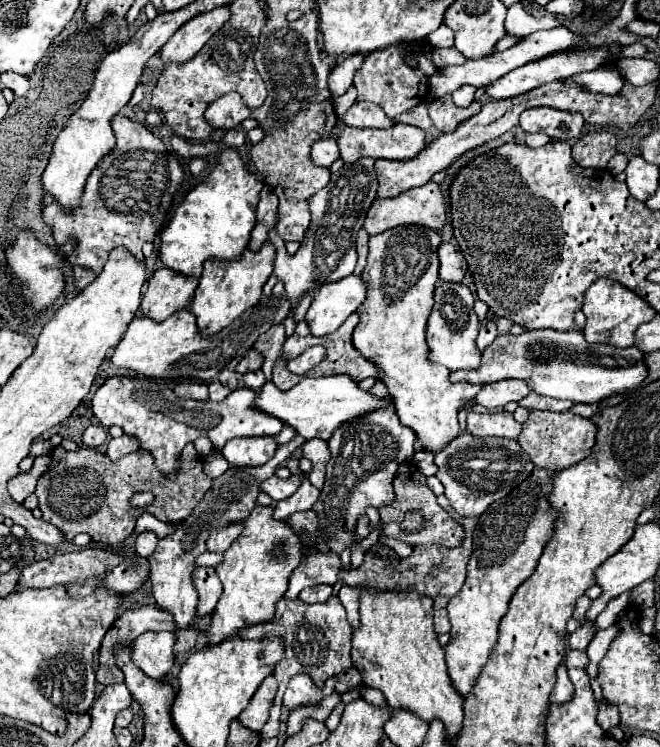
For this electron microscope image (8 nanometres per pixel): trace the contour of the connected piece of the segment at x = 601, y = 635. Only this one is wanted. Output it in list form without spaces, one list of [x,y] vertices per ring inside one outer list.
[[[614,623],[612,627],[608,627],[608,629],[604,629],[604,631],[598,631],[596,637],[590,641],[590,645],[588,645],[588,649],[586,649],[586,651],[588,651],[588,657],[590,657],[590,667],[588,667],[590,679],[596,677],[596,673],[598,673],[598,663],[602,661],[602,657],[606,655],[610,643],[616,639],[618,633],[620,633],[620,625]]]

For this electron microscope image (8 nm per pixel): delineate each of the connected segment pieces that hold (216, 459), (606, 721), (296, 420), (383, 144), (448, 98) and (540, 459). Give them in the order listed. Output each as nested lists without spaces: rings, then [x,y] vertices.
[[[214,449],[212,451],[212,455],[204,461],[204,473],[206,475],[210,475],[210,477],[220,477],[222,473],[226,473],[228,471],[228,463],[220,457],[220,453]]]
[[[602,699],[600,711],[598,711],[598,725],[608,731],[608,729],[612,729],[614,725],[618,725],[618,721],[620,721],[620,711],[618,711],[618,707],[616,707],[614,703]]]
[[[304,377],[298,385],[294,385],[290,391],[280,391],[272,381],[258,391],[254,399],[254,407],[266,415],[272,415],[280,419],[284,425],[290,425],[300,433],[304,439],[330,439],[330,433],[342,425],[342,421],[350,421],[354,417],[360,417],[362,413],[368,413],[376,407],[386,407],[390,399],[376,399],[368,391],[362,391],[356,381],[350,381],[350,377],[318,377],[310,379]]]
[[[392,125],[388,129],[354,129],[346,127],[336,135],[336,143],[340,147],[340,157],[346,163],[354,163],[360,157],[374,157],[374,159],[398,159],[404,161],[408,157],[416,157],[426,145],[426,133],[412,125]]]
[[[442,95],[438,99],[432,99],[432,103],[428,105],[430,111],[430,119],[434,121],[434,127],[442,133],[450,133],[454,131],[462,121],[470,119],[472,115],[476,115],[482,109],[482,105],[478,101],[474,101],[470,107],[462,109],[456,107],[452,101],[452,95]]]
[[[530,411],[530,417],[522,425],[522,431],[516,441],[530,455],[536,467],[548,469],[548,471],[560,471],[590,455],[590,449],[594,447],[594,441],[596,441],[596,425],[590,419],[574,417],[570,411],[564,411],[564,413]]]

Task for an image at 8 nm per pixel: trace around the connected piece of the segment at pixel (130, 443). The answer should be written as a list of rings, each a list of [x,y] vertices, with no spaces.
[[[122,435],[118,439],[110,439],[108,449],[106,449],[106,455],[110,459],[120,459],[120,457],[124,457],[128,453],[134,453],[134,451],[138,451],[138,443],[134,441],[134,437]]]

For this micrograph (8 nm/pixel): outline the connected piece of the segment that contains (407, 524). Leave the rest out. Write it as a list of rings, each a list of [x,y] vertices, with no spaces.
[[[410,511],[406,517],[404,517],[404,523],[400,525],[402,531],[418,531],[424,527],[424,517],[420,511]]]

